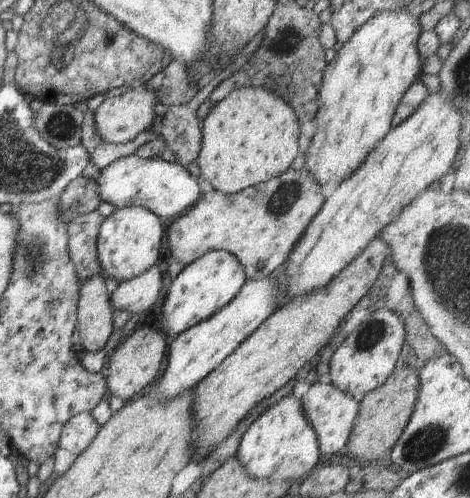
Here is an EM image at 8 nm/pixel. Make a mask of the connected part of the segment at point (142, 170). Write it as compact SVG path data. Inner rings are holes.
M134 153L102 168L95 185L100 200L113 204L116 209L139 206L150 210L160 220L172 220L192 208L200 198L199 180L178 162L168 162L162 157L144 159Z

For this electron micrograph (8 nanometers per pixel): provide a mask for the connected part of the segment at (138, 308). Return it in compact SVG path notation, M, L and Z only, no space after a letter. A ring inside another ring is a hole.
M158 265L132 280L126 280L110 290L109 303L113 309L128 310L132 313L148 312L162 294L163 273Z

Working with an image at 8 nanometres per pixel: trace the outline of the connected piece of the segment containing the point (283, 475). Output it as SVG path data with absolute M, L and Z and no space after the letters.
M290 394L282 398L276 406L268 408L262 416L258 416L239 442L236 457L242 464L244 472L258 480L270 482L293 482L306 478L309 472L320 465L320 450L316 431L311 421L304 416L300 399Z

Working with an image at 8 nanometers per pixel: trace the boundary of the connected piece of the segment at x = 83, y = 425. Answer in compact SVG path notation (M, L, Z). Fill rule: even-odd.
M81 412L76 414L62 426L58 446L70 454L78 456L90 446L90 442L96 438L100 428L101 426L96 422L92 413Z

